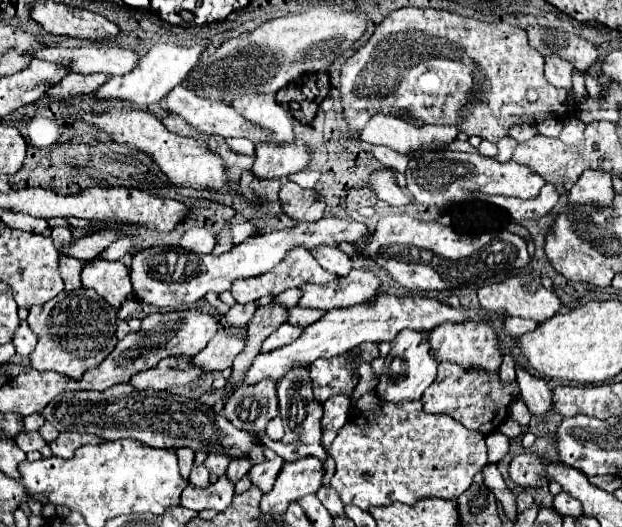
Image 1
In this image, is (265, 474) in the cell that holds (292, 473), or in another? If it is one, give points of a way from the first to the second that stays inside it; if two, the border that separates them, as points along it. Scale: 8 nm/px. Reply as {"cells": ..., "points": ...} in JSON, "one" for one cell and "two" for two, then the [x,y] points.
{"cells":"two","points":[[263,493],[267,493],[272,490],[272,485],[275,485],[276,477],[281,473],[283,464],[285,462]]}

